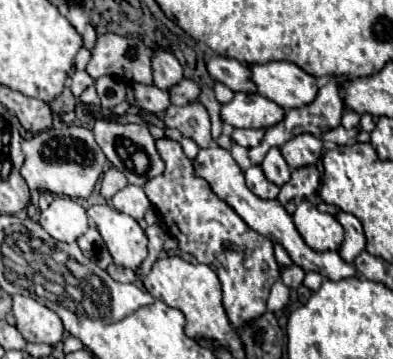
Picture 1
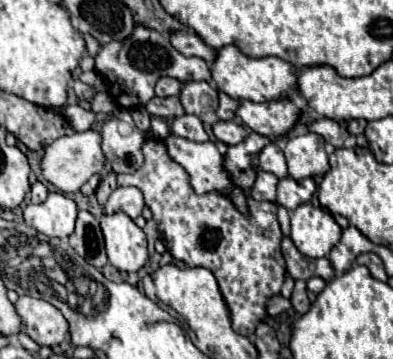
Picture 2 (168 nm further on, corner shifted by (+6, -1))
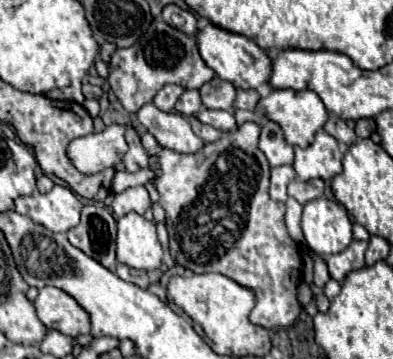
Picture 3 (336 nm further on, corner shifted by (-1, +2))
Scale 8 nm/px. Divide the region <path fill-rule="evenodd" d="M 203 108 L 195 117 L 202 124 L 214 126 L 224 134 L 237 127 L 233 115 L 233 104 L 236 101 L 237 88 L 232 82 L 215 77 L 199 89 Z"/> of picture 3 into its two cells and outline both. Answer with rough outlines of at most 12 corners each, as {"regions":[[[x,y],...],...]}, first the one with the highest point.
{"regions":[[[215,77],[199,89],[203,107],[233,112],[237,88]],[[203,107],[195,117],[224,134],[237,127],[231,111]]]}

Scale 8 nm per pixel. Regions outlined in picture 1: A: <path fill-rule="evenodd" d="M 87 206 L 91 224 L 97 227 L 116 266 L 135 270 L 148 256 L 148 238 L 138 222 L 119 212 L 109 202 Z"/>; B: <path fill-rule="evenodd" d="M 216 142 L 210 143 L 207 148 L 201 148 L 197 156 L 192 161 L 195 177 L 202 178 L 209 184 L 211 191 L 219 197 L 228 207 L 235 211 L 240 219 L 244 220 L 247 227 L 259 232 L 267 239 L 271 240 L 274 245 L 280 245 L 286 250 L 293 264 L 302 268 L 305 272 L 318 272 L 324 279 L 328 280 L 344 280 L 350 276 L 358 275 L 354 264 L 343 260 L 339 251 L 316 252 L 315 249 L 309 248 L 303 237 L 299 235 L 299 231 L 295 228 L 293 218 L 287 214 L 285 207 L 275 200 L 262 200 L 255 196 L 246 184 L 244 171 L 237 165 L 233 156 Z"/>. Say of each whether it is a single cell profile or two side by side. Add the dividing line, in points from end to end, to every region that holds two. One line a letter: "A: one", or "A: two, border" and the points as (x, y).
A: one
B: one

